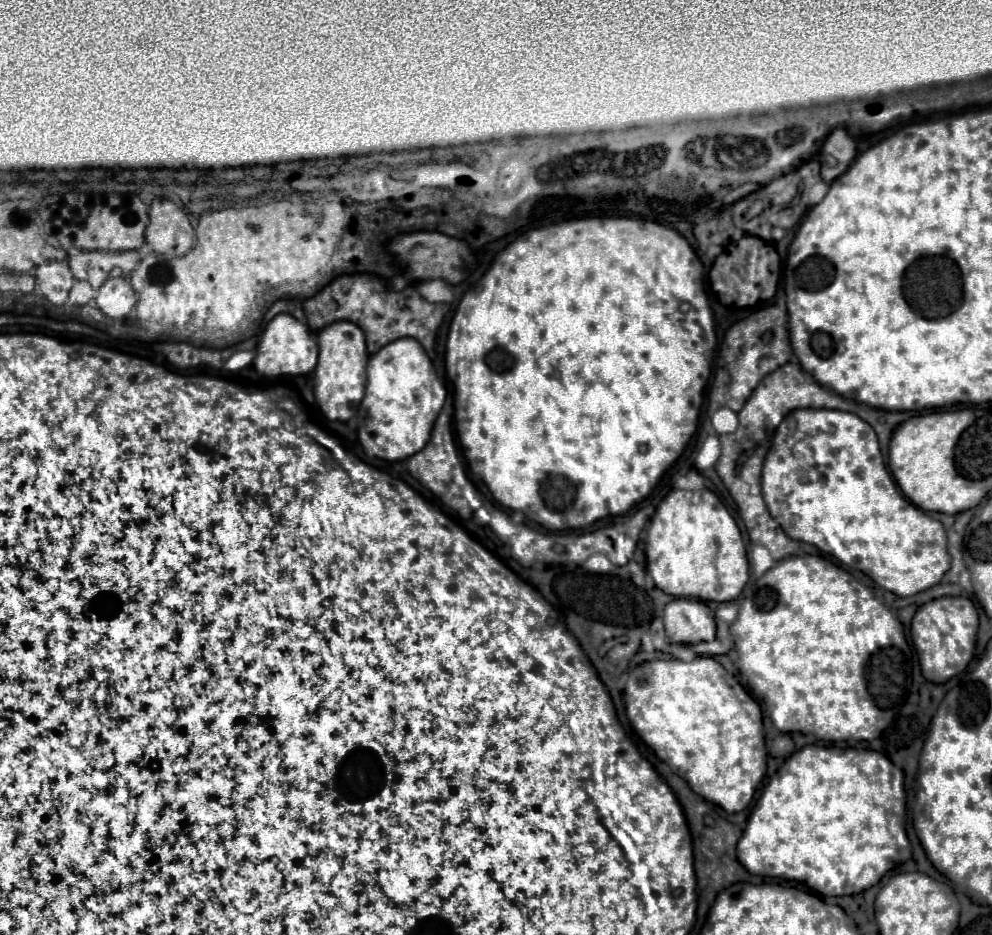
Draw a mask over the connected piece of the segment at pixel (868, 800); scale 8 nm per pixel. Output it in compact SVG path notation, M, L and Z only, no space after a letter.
M806 745L800 751L796 751L782 767L780 771L770 779L770 783L766 785L762 797L758 799L752 808L748 827L740 839L740 863L754 875L764 875L764 877L782 877L782 879L790 879L790 881L800 881L806 883L810 889L814 889L820 895L856 895L862 893L864 889L876 885L880 881L880 877L884 873L888 873L890 869L894 869L903 857L903 863L911 858L910 840L905 829L909 821L906 813L906 795L905 795L905 775L904 772L895 766L891 760L878 753L878 751L866 751L866 749L841 749L837 747L816 747L816 745Z

